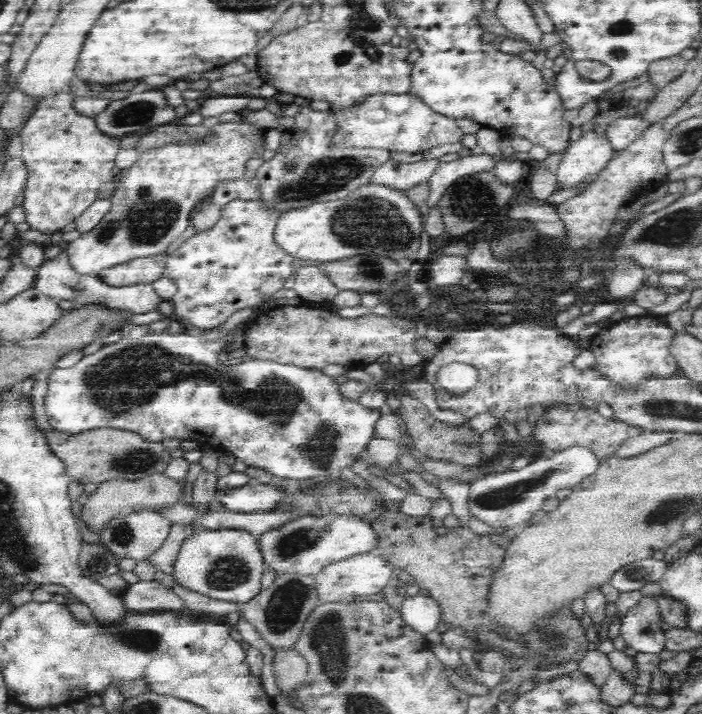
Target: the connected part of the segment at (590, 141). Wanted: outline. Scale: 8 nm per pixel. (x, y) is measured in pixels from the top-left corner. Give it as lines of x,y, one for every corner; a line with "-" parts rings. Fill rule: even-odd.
583,133
579,140
566,148
558,164
556,183
562,190
572,190
596,176
610,162
616,151
607,137
596,137
596,133

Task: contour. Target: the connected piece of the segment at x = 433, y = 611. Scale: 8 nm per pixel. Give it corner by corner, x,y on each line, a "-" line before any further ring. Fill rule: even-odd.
406,596
400,614
404,624
412,630
426,636
432,630
435,630
438,622
441,621
441,610
432,598
428,596

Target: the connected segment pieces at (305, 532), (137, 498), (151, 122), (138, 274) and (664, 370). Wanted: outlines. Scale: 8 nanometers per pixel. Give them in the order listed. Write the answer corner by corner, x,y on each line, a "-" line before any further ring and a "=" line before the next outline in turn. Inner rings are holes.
328,514
320,517
305,516
282,524
280,527
273,527
258,536
257,543
260,553
262,553
264,571
272,571
276,576
279,574
294,574
303,577
315,577
329,564
346,560
346,558
357,554
373,551
374,546
376,546
376,535
374,534
368,522
363,522
360,518
=
162,473
136,480
136,482
108,480
98,487
87,504
83,506
82,518
90,530
98,533
100,528
104,527
112,518
123,518
145,509
153,511
165,508
164,506
172,506
179,501
178,497
182,493
181,486
167,480
=
162,90
130,93
121,100
110,100
104,111
100,112
93,120
98,131
112,139
120,140
126,136
142,136
157,127
177,122
175,111
166,102
=
166,254
136,258
131,262
101,270
97,277
102,283
114,288
153,283
163,275
166,260
=
650,313
640,317
626,316
622,321
612,322
589,341
594,355
592,368
616,388
626,391
635,391
643,382
652,379
676,377
676,371
680,368
671,351
676,332
668,328
667,324
666,315

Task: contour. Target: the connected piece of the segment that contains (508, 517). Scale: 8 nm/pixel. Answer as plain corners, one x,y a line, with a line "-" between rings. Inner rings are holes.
568,448
550,458
540,458
521,470
511,470
490,475
470,486
468,510
470,516
488,526
500,530
519,529
530,523
532,516
548,498
555,497
562,490
574,490
598,469
598,458
586,448

